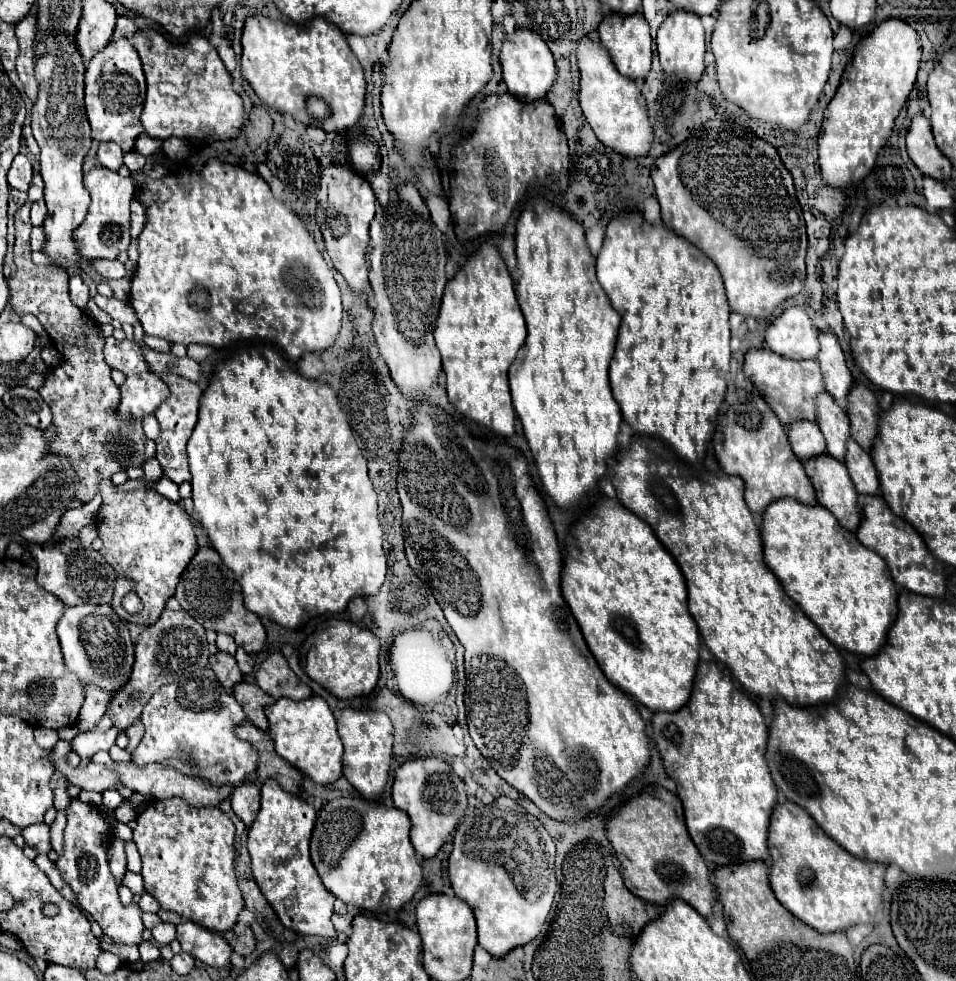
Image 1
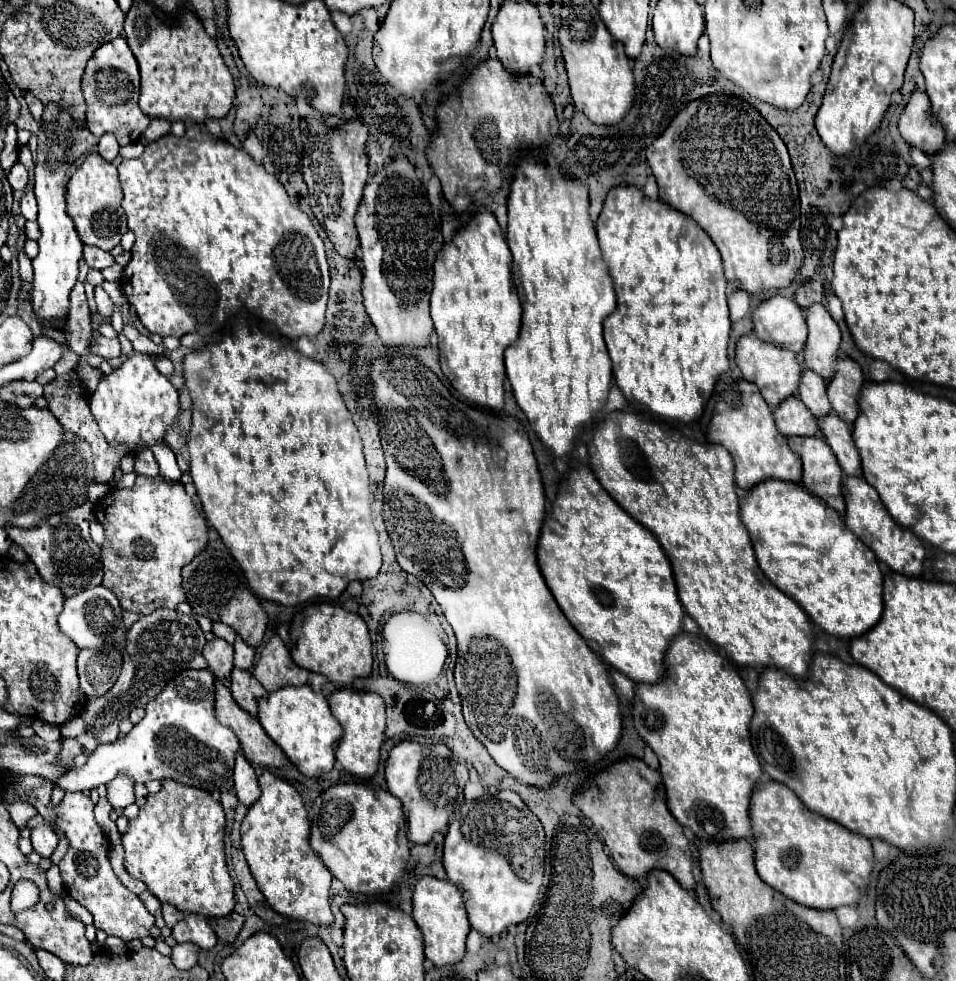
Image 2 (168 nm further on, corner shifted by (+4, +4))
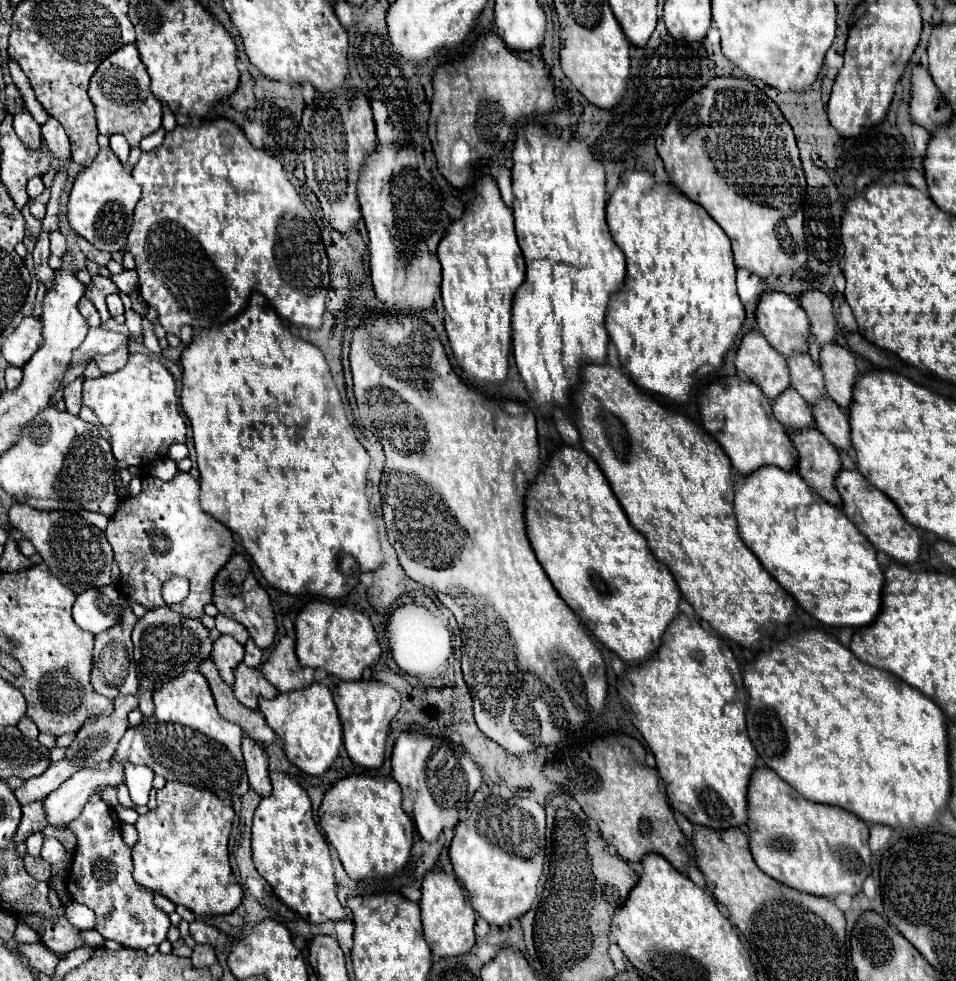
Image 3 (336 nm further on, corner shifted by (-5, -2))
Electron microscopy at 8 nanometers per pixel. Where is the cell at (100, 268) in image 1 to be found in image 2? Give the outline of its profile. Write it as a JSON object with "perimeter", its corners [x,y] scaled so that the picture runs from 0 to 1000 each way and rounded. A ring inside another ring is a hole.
{"perimeter":[[[88,251],[88,265],[90,265],[92,273],[100,273],[100,275],[109,275],[109,273],[121,269],[121,265],[115,257],[109,257],[98,251]]]}

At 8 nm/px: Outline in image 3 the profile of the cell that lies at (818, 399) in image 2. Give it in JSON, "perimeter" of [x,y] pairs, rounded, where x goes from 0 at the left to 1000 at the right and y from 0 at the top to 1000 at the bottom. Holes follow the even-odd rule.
{"perimeter":[[[844,361],[823,365],[823,375],[827,383],[827,393],[846,410],[853,412],[861,402],[861,379]]]}

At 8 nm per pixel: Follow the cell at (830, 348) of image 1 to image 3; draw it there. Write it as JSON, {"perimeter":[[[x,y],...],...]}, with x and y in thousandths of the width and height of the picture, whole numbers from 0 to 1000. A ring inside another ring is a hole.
{"perimeter":[[[842,296],[834,302],[836,310],[840,312],[840,316],[846,322],[848,328],[848,340],[846,340],[846,361],[848,365],[855,369],[857,367],[857,359],[861,355],[861,351],[871,349],[873,340],[878,336],[876,332],[876,322],[871,318],[869,306],[857,298],[857,296]]]}

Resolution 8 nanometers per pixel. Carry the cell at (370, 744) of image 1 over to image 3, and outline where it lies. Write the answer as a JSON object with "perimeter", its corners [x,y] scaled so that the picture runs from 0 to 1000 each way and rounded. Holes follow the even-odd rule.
{"perimeter":[[[357,693],[348,705],[348,714],[359,736],[359,756],[365,773],[380,783],[394,785],[401,779],[407,736],[419,720],[417,705],[411,699],[394,693]]]}

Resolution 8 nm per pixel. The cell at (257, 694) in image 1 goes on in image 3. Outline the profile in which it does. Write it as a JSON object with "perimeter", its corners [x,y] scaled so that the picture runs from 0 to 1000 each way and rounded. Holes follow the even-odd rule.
{"perimeter":[[[254,675],[246,681],[246,695],[244,695],[246,712],[252,714],[258,722],[267,724],[271,709],[275,712],[288,712],[290,703],[286,701],[283,695],[277,693],[271,681],[260,681]]]}

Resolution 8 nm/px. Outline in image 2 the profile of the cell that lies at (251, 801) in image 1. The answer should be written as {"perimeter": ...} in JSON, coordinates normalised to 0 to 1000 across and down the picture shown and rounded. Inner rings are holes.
{"perimeter":[[[253,767],[249,769],[247,781],[245,781],[245,803],[247,803],[249,815],[255,822],[264,822],[272,813],[268,785],[257,777],[257,773],[255,773]]]}

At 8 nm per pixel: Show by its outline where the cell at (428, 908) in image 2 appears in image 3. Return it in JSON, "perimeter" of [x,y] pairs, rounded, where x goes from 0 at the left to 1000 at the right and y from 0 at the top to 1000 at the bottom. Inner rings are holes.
{"perimeter":[[[451,887],[442,895],[440,903],[440,938],[442,952],[453,972],[457,975],[480,975],[491,970],[497,962],[497,928],[491,922],[486,905],[474,891],[465,891],[461,887]]]}

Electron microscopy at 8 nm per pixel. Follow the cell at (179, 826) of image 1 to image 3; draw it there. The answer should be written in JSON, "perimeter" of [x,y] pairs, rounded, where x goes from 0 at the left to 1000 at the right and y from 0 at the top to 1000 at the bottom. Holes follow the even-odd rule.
{"perimeter":[[[175,797],[168,805],[164,805],[164,824],[145,832],[145,836],[141,838],[145,856],[139,862],[139,895],[147,903],[175,913],[181,922],[196,924],[206,934],[227,934],[244,930],[254,917],[254,907],[240,883],[237,856],[242,850],[242,840],[244,822],[235,820],[219,805],[208,805],[191,797]]]}

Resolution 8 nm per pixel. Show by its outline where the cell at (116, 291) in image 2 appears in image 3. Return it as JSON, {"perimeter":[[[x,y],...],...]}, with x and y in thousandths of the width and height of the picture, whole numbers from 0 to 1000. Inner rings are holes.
{"perimeter":[[[101,279],[95,283],[95,290],[89,292],[89,302],[93,302],[93,306],[99,312],[110,312],[110,302],[112,300],[123,299],[124,294],[110,281]]]}

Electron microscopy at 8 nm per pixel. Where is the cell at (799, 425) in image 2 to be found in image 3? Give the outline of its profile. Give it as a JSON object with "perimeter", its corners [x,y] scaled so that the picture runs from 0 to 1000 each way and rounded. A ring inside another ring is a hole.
{"perimeter":[[[823,396],[819,402],[815,402],[809,408],[809,422],[819,434],[842,436],[842,434],[853,432],[850,422],[848,422],[848,414],[829,396]]]}

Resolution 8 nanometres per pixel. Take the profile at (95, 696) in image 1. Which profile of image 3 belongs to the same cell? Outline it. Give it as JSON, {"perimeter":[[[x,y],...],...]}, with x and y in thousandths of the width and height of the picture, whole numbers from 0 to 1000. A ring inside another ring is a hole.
{"perimeter":[[[127,608],[129,624],[127,632],[120,636],[120,640],[112,640],[104,648],[99,648],[99,663],[97,663],[97,685],[95,685],[95,697],[97,701],[112,709],[112,712],[122,712],[124,707],[139,707],[145,701],[145,693],[141,691],[139,685],[139,654],[137,654],[137,642],[143,634],[143,628],[133,616],[133,610]]]}

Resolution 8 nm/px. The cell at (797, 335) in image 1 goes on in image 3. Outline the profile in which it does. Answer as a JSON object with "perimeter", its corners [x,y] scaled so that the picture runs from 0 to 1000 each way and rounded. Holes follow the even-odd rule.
{"perimeter":[[[800,296],[794,304],[790,324],[794,330],[794,338],[802,345],[802,349],[819,363],[834,363],[844,361],[844,343],[846,343],[846,324],[834,304],[813,298],[813,296]]]}

